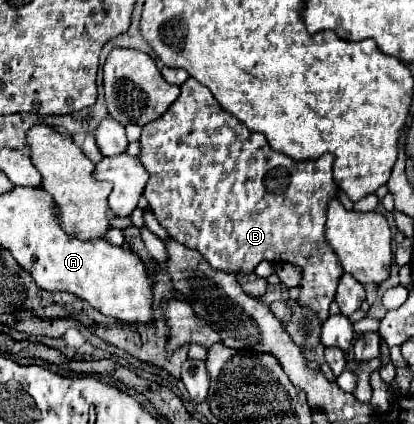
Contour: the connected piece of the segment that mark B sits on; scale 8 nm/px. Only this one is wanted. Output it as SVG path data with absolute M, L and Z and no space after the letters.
M188 78L180 90L178 100L168 108L168 112L146 124L138 140L138 160L150 174L144 198L148 200L160 226L186 248L198 250L212 268L222 272L252 272L262 260L300 266L302 294L298 300L308 304L324 322L328 318L328 306L336 294L338 278L342 276L342 268L324 240L326 204L336 192L336 184L332 180L334 156L326 154L318 160L296 162L272 150L262 134L250 132L234 116L222 110L212 92L198 80Z

